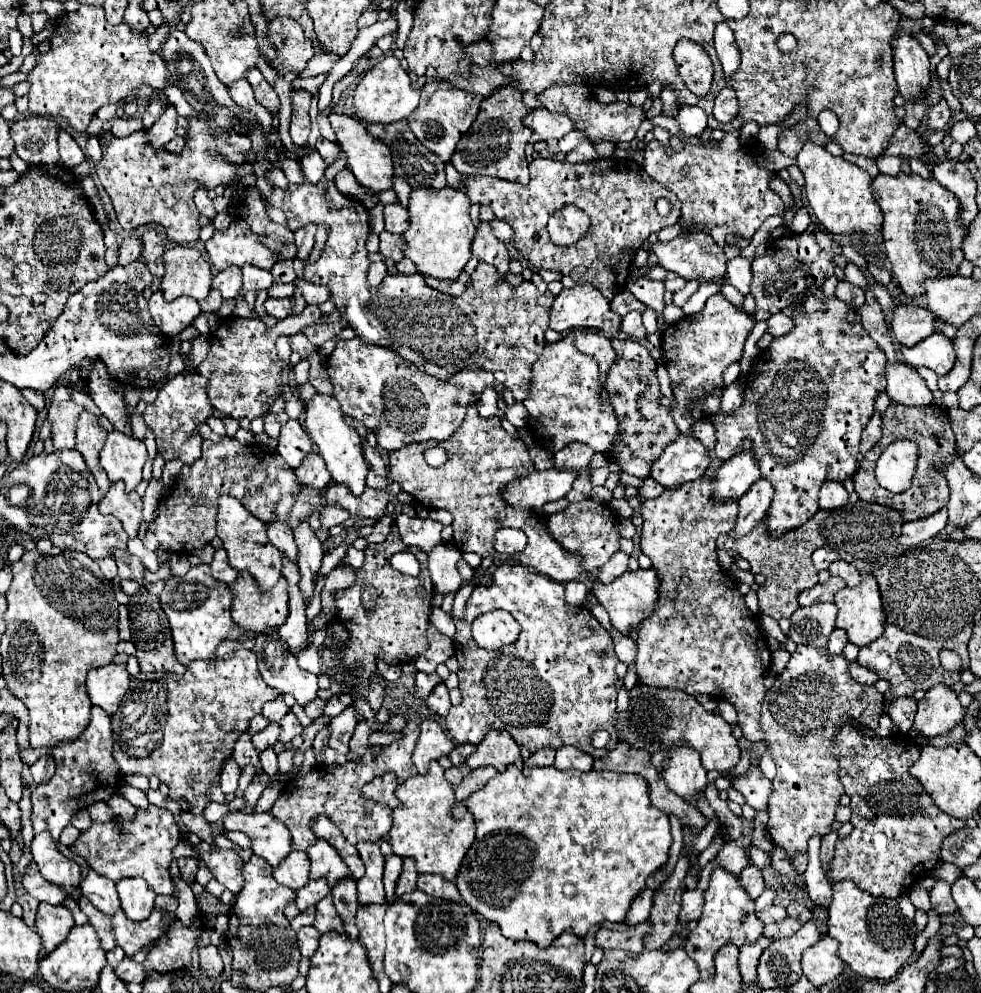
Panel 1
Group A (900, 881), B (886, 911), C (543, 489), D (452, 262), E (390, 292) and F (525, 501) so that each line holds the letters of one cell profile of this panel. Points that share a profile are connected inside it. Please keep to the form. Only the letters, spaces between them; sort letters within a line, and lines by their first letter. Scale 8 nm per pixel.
A
B
C F
D
E

